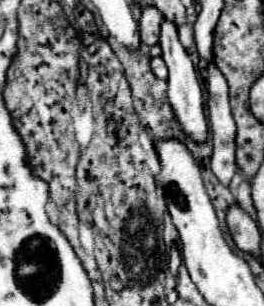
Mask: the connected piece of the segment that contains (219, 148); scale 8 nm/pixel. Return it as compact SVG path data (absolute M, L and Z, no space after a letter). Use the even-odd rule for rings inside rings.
M212 62L208 66L208 116L214 136L212 172L224 186L228 186L232 176L236 174L236 122L232 118L228 100L228 82L224 80L224 76L220 76L220 70Z

